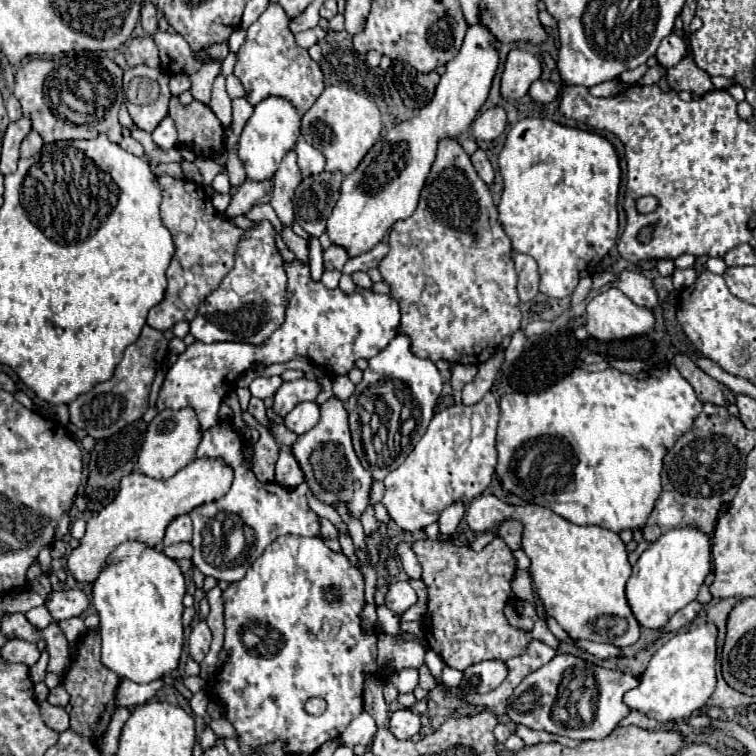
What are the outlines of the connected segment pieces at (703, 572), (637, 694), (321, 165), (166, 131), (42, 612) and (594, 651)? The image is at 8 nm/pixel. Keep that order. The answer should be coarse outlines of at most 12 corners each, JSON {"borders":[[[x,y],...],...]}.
{"borders":[[[703,531],[663,533],[633,565],[627,603],[663,629],[711,571]],[[717,627],[671,637],[623,695],[655,721],[691,717],[715,691]],[[303,139],[297,143],[299,169],[305,177],[325,169],[325,157]],[[169,115],[153,131],[159,147],[177,145],[177,127]],[[33,607],[25,613],[29,623],[43,629],[53,623],[47,607]],[[577,641],[581,649],[599,659],[621,657],[615,645]]]}

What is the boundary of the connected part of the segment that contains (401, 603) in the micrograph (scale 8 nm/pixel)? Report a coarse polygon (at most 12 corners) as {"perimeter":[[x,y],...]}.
{"perimeter":[[407,581],[389,585],[385,603],[397,615],[417,603]]}

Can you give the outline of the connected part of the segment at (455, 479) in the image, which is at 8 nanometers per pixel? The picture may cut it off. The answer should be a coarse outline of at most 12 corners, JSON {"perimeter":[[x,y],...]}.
{"perimeter":[[499,403],[435,413],[383,479],[405,531],[491,483]]}

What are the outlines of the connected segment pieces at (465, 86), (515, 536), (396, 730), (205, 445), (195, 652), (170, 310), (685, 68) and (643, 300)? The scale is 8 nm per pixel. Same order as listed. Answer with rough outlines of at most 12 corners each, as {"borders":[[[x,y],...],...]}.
{"borders":[[[471,25],[431,103],[343,179],[327,219],[351,257],[417,209],[437,143],[467,131],[499,65]],[[505,521],[497,537],[509,549],[521,547],[521,523]],[[399,709],[389,719],[397,739],[411,739],[421,729],[419,713]],[[231,423],[203,433],[197,457],[235,471],[229,495],[195,507],[193,563],[227,583],[279,535],[317,537],[295,491],[243,465]],[[205,621],[193,625],[189,655],[201,663],[211,645]],[[159,177],[175,253],[147,317],[191,321],[245,235],[201,185]],[[687,53],[667,71],[675,91],[705,95],[715,89],[711,77]],[[623,271],[619,287],[639,307],[659,307],[653,281],[639,271]]]}

